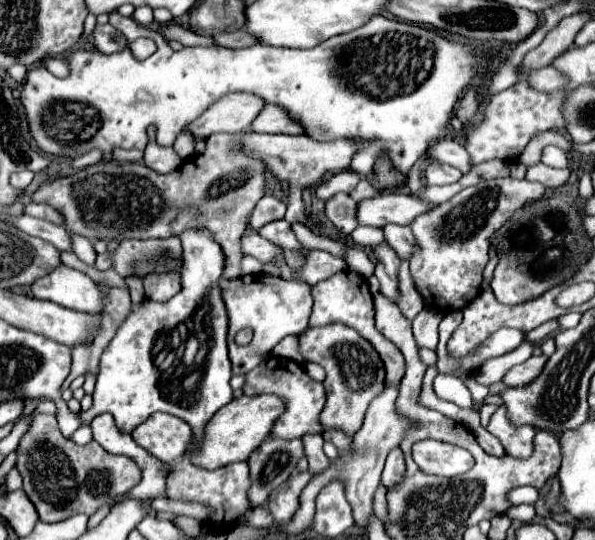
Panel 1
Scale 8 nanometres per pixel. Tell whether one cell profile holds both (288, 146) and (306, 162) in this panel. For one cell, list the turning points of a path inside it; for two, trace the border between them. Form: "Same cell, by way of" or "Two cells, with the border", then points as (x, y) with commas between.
Same cell, by way of (295, 156)

